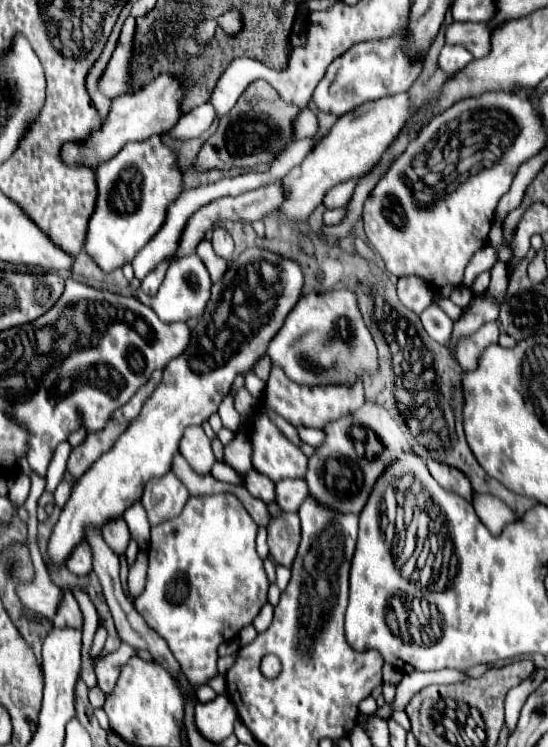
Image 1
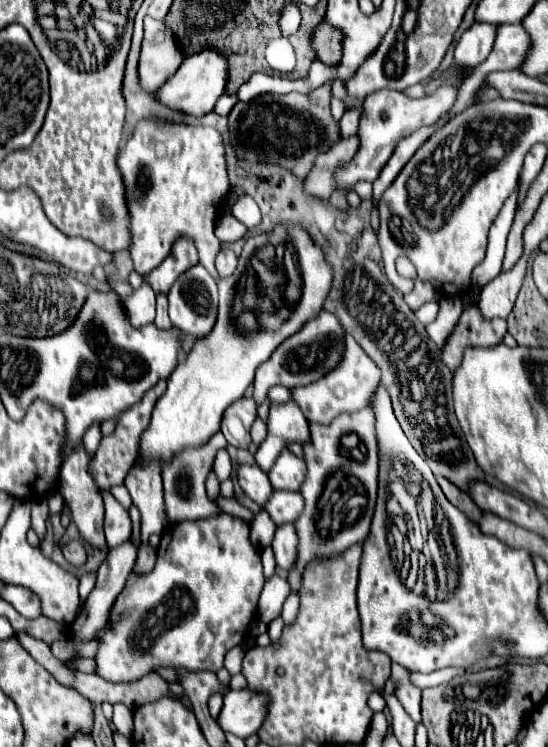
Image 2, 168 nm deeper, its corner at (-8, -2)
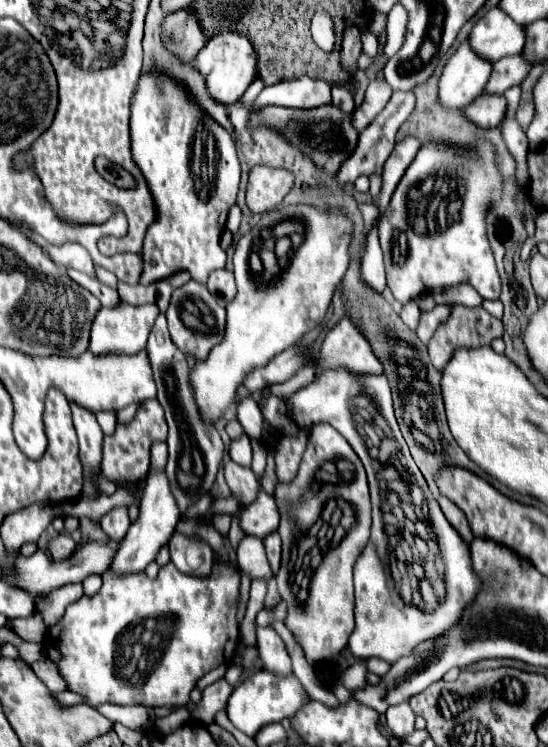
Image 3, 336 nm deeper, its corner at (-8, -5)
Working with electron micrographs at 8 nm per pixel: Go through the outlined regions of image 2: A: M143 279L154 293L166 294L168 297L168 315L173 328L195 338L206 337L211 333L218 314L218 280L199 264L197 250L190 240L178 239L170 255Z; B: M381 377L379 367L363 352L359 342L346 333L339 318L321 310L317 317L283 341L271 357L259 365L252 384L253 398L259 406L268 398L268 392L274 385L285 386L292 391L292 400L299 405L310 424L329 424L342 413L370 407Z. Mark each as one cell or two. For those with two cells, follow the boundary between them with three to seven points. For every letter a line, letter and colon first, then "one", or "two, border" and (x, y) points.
A: two, border (198, 264), (192, 265), (183, 272), (172, 283), (167, 294)
B: two, border (346, 333), (343, 340), (341, 358), (334, 367), (317, 380), (290, 389)

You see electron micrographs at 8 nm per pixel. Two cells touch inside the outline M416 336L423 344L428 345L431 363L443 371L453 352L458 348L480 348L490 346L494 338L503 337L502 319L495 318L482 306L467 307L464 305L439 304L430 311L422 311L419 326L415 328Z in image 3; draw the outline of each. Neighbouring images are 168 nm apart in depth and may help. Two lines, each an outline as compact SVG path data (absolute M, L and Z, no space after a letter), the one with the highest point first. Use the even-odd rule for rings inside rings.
M439 304L435 305L430 311L422 311L421 321L419 326L415 328L416 336L419 340L423 341L423 344L428 345L428 341L433 338L433 335L439 328L439 325L447 322L453 305Z
M453 305L451 315L447 322L439 325L437 331L430 341L428 341L428 353L431 363L443 371L447 366L453 352L458 348L480 348L490 346L494 338L503 337L504 324L502 319L495 318L489 312L486 312L482 306L467 307L464 305Z

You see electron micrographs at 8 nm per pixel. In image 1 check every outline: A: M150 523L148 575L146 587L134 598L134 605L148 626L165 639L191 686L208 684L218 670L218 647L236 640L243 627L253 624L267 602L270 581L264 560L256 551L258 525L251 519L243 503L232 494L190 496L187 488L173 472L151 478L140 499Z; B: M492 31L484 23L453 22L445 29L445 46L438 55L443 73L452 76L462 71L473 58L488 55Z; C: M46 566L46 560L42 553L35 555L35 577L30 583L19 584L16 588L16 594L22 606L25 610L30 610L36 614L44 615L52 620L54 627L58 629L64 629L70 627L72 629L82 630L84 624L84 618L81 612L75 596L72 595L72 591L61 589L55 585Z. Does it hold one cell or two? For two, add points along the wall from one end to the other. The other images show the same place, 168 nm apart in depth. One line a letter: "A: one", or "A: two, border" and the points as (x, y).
A: two, border (190, 496), (180, 513), (174, 518), (164, 520), (151, 527)
B: two, border (445, 44), (461, 44), (473, 57)
C: two, border (64, 590), (59, 605), (52, 620)

